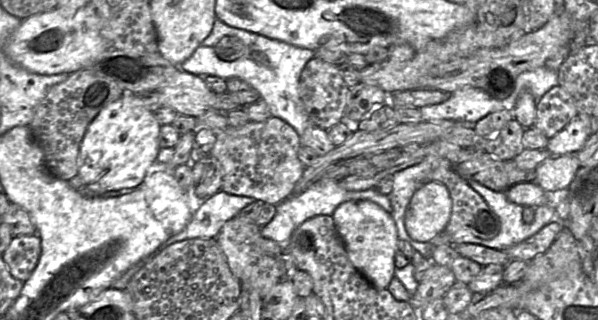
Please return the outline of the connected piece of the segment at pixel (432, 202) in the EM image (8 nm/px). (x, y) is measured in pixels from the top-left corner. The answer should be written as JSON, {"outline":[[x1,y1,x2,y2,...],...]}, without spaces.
{"outline":[[431,181,413,194,405,213,405,228,409,236,430,242,444,232,452,212,452,200,447,187]]}

